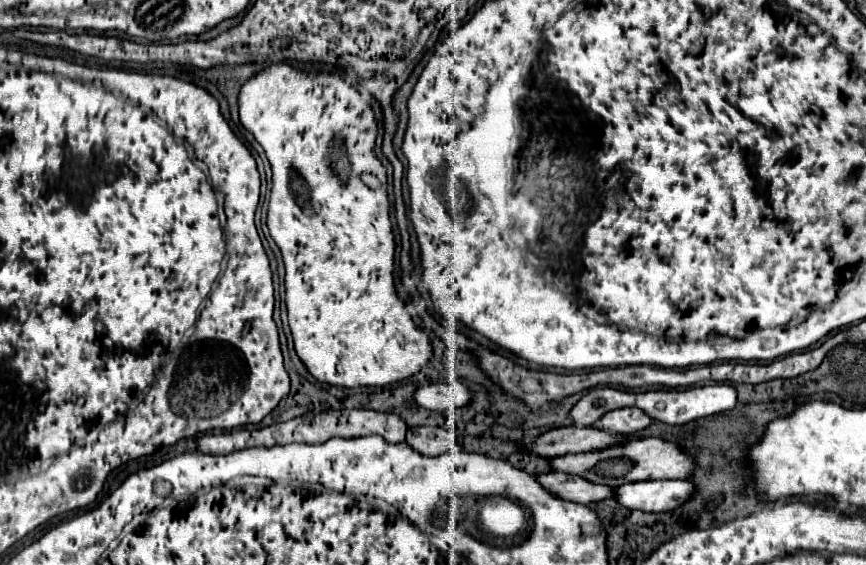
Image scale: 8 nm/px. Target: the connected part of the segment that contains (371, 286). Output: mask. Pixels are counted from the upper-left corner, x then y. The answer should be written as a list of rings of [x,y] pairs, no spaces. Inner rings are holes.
[[[274,63],[258,71],[254,77],[250,77],[238,95],[238,107],[240,107],[240,121],[242,125],[256,137],[256,141],[262,145],[270,165],[272,165],[272,193],[270,193],[270,205],[268,205],[268,227],[274,243],[282,251],[284,267],[286,267],[286,307],[288,307],[288,323],[294,339],[294,349],[300,357],[300,361],[306,365],[312,377],[316,377],[320,383],[328,385],[338,385],[338,387],[386,387],[398,381],[404,381],[416,373],[420,373],[434,355],[430,335],[420,329],[412,315],[406,309],[406,303],[398,297],[396,285],[394,285],[394,233],[392,233],[392,221],[390,221],[390,201],[388,201],[388,189],[386,189],[386,169],[378,155],[374,153],[376,147],[376,137],[378,137],[378,123],[374,109],[370,101],[350,83],[346,83],[342,77],[336,73],[324,73],[324,71],[300,71],[298,67],[290,63]],[[342,133],[348,137],[348,153],[354,159],[354,169],[348,177],[348,183],[340,183],[336,175],[330,169],[328,163],[328,149],[330,149],[330,139]]]

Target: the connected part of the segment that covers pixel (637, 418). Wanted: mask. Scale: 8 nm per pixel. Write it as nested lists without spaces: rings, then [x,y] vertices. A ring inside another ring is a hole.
[[[624,407],[624,409],[606,413],[600,419],[600,425],[602,425],[602,429],[606,429],[610,433],[632,435],[632,433],[638,433],[638,431],[650,427],[652,419],[638,407]]]

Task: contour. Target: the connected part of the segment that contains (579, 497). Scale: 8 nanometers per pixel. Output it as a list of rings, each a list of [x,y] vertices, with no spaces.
[[[546,473],[538,475],[538,481],[552,491],[554,495],[574,501],[574,503],[598,503],[602,499],[614,497],[614,489],[608,485],[594,485],[582,477],[574,477],[570,473]]]

